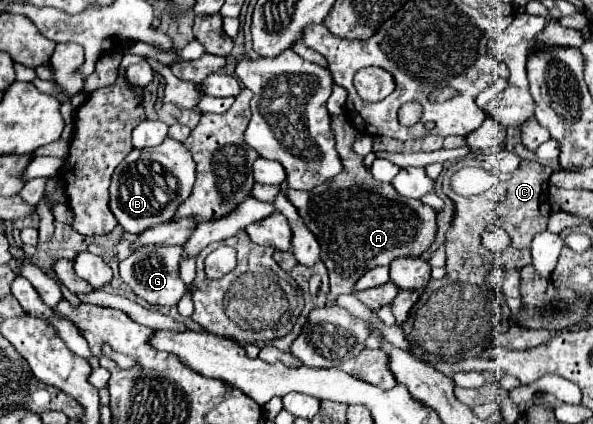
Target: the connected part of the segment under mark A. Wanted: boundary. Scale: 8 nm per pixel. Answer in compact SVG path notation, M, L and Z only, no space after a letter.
M347 115L331 117L331 131L343 171L311 191L285 189L287 199L297 207L301 219L321 243L321 257L331 279L327 305L331 305L337 295L351 293L355 281L369 269L383 263L389 265L397 257L419 257L433 243L437 231L435 211L429 205L417 199L405 199L395 193L389 183L373 179L363 157L355 155L351 149L359 131L351 125Z

